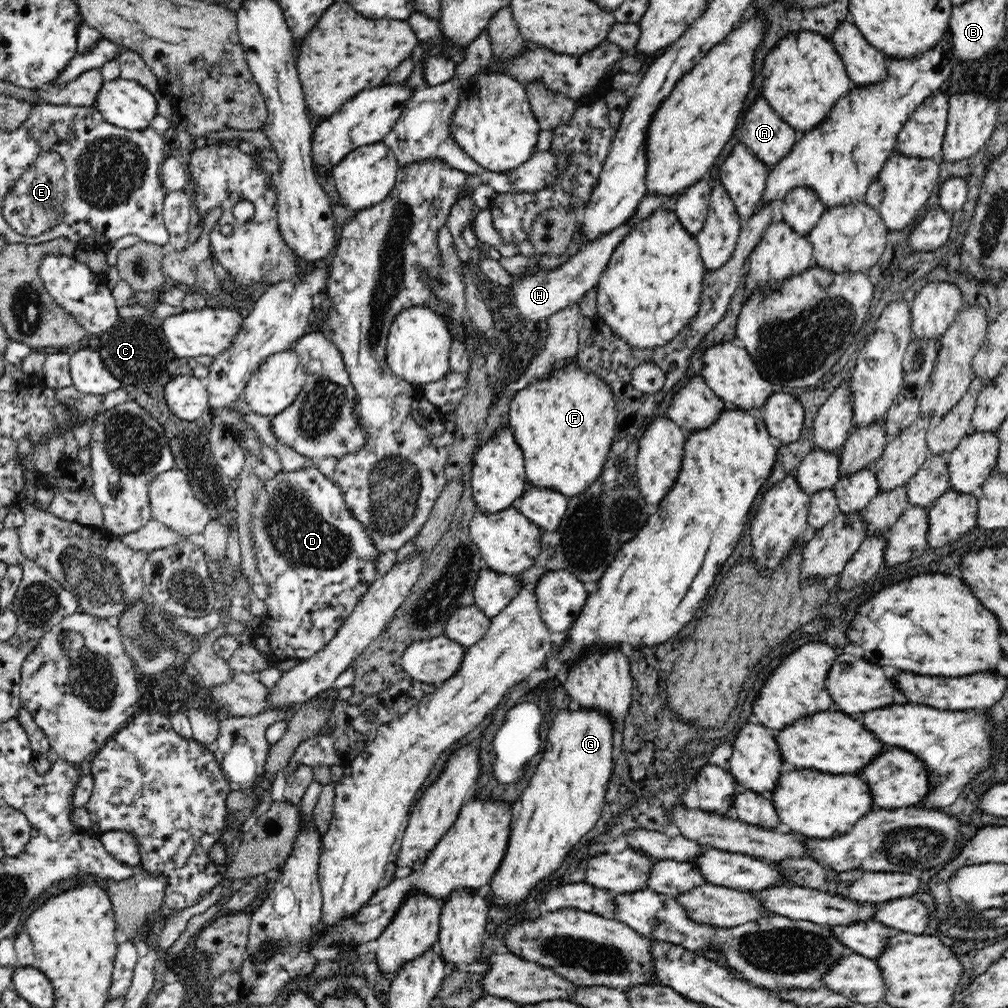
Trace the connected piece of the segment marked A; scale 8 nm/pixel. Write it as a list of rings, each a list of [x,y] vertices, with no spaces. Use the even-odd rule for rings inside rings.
[[[763,96],[745,110],[741,141],[766,165],[772,168],[792,150],[800,136],[770,107]]]

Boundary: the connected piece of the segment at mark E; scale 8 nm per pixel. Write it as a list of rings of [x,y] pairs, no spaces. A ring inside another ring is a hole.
[[[42,151],[38,160],[26,169],[18,179],[11,193],[1,202],[3,215],[8,224],[18,232],[28,237],[38,236],[59,225],[63,212],[63,202],[67,184],[65,174],[67,168],[58,152]]]

